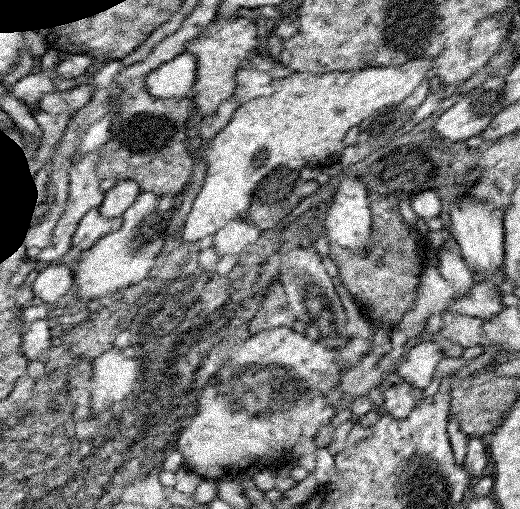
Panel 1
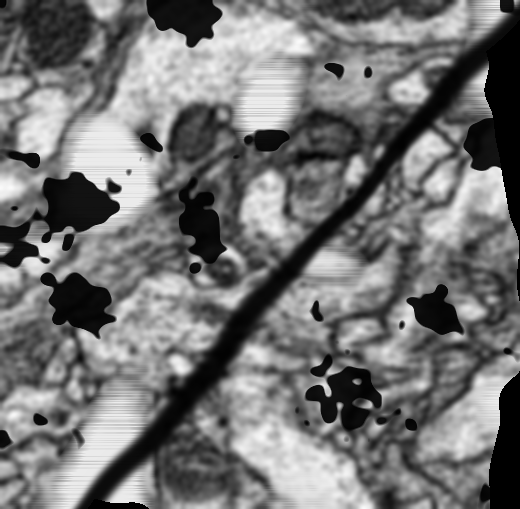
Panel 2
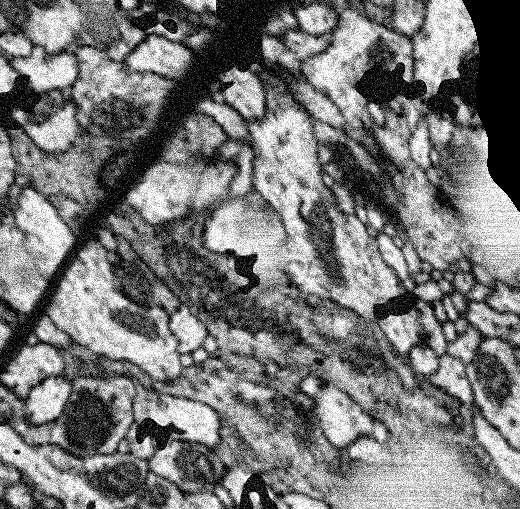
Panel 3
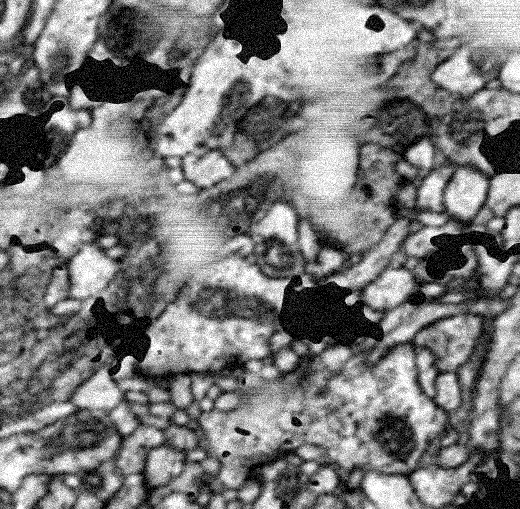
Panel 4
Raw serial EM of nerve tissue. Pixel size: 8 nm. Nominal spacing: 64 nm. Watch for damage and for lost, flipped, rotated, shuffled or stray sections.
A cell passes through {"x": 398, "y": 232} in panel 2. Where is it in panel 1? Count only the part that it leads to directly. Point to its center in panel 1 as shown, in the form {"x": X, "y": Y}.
{"x": 458, "y": 329}

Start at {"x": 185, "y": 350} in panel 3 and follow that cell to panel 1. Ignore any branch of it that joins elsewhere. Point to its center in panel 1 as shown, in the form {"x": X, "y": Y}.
{"x": 235, "y": 237}

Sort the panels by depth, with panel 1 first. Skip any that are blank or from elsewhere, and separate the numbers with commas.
1, 4, 3, 2

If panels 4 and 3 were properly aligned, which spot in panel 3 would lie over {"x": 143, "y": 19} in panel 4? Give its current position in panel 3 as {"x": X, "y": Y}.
{"x": 76, "y": 418}

